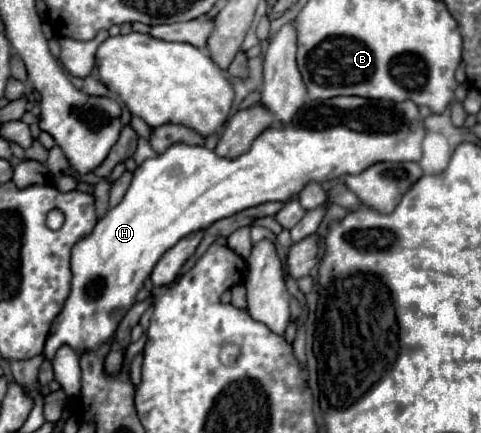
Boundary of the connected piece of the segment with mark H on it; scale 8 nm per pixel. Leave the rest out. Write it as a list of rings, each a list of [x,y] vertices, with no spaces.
[[[332,97],[328,101],[304,103],[288,125],[268,127],[252,141],[250,149],[238,157],[220,157],[216,151],[202,145],[172,145],[162,155],[146,159],[132,173],[124,199],[96,223],[88,237],[74,245],[72,291],[62,313],[52,323],[44,345],[44,357],[52,359],[60,345],[70,345],[76,351],[90,351],[106,343],[116,333],[126,311],[132,307],[136,293],[150,277],[152,267],[186,235],[268,201],[290,201],[300,193],[300,189],[304,189],[304,185],[310,183],[326,183],[342,179],[344,175],[356,175],[382,161],[418,161],[422,155],[424,135],[424,123],[420,121],[418,107],[412,101],[390,103],[362,97]]]

